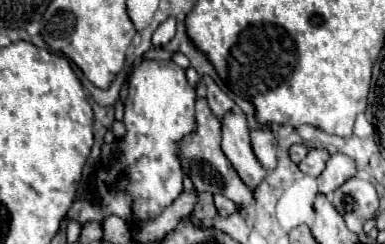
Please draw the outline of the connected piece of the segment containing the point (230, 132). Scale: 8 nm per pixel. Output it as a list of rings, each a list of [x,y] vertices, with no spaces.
[[[231,110],[223,116],[223,152],[231,160],[239,178],[247,186],[259,186],[265,178],[265,168],[259,164],[251,150],[247,118],[241,110]]]

